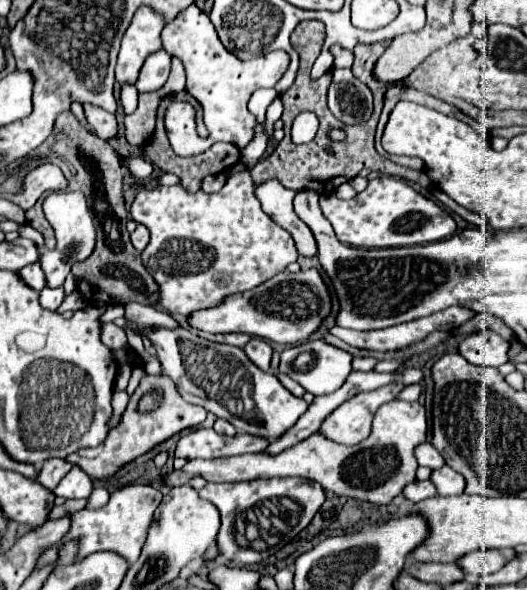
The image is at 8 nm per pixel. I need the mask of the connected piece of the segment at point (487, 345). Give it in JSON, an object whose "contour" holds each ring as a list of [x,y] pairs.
{"contour":[[[481,329],[471,333],[459,343],[459,353],[473,365],[483,367],[499,367],[509,361],[507,357],[509,341],[489,329]]]}

